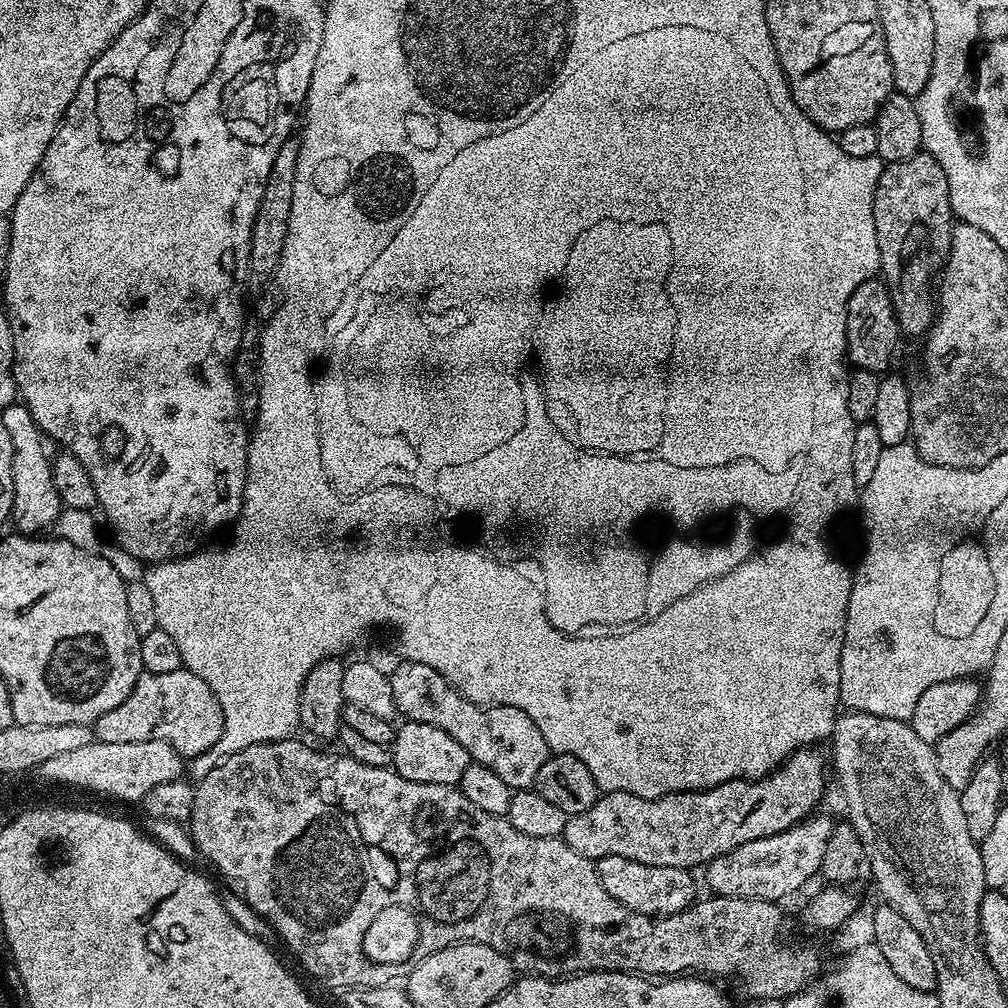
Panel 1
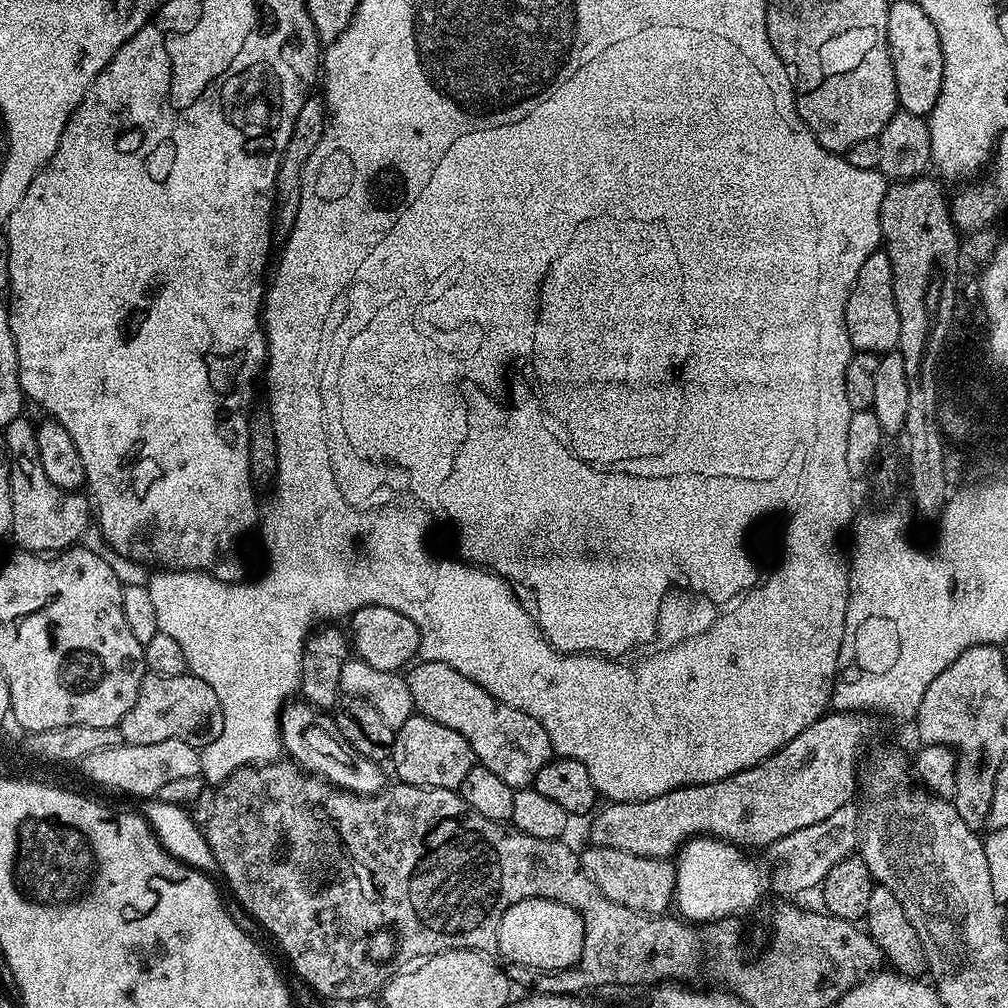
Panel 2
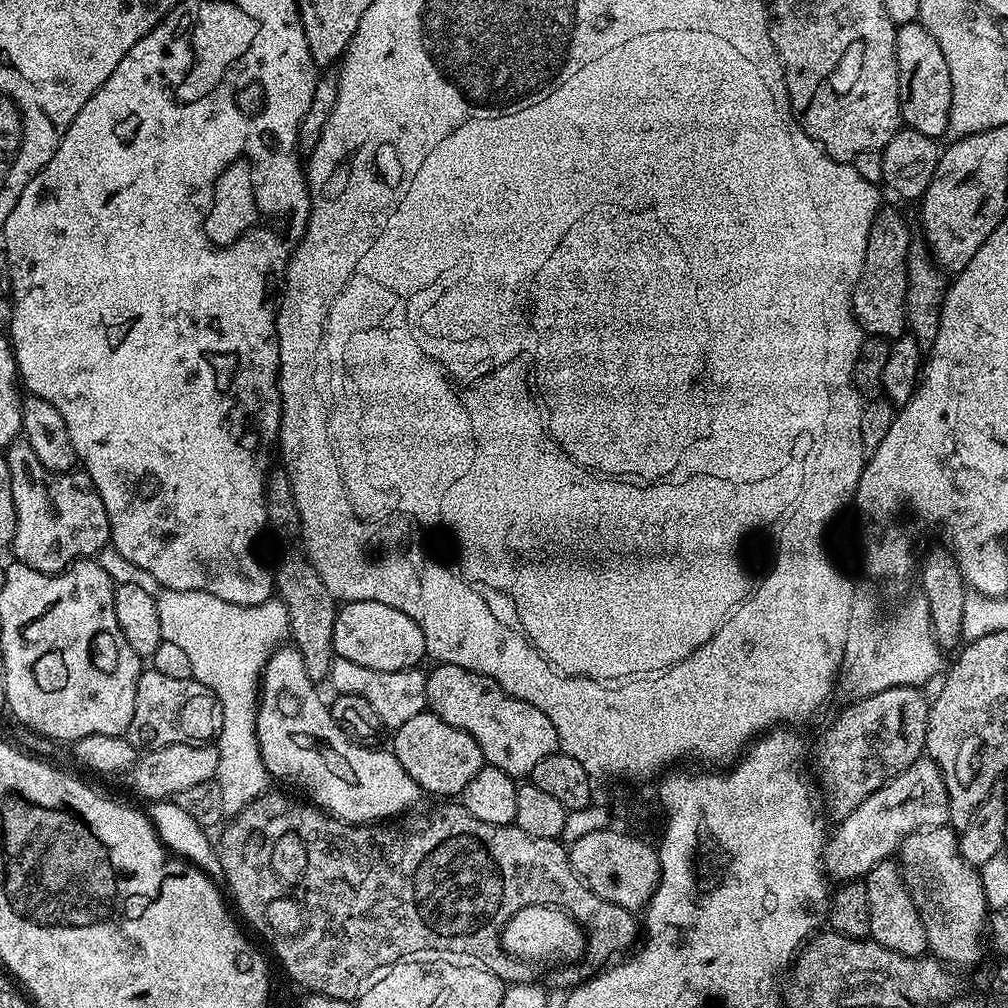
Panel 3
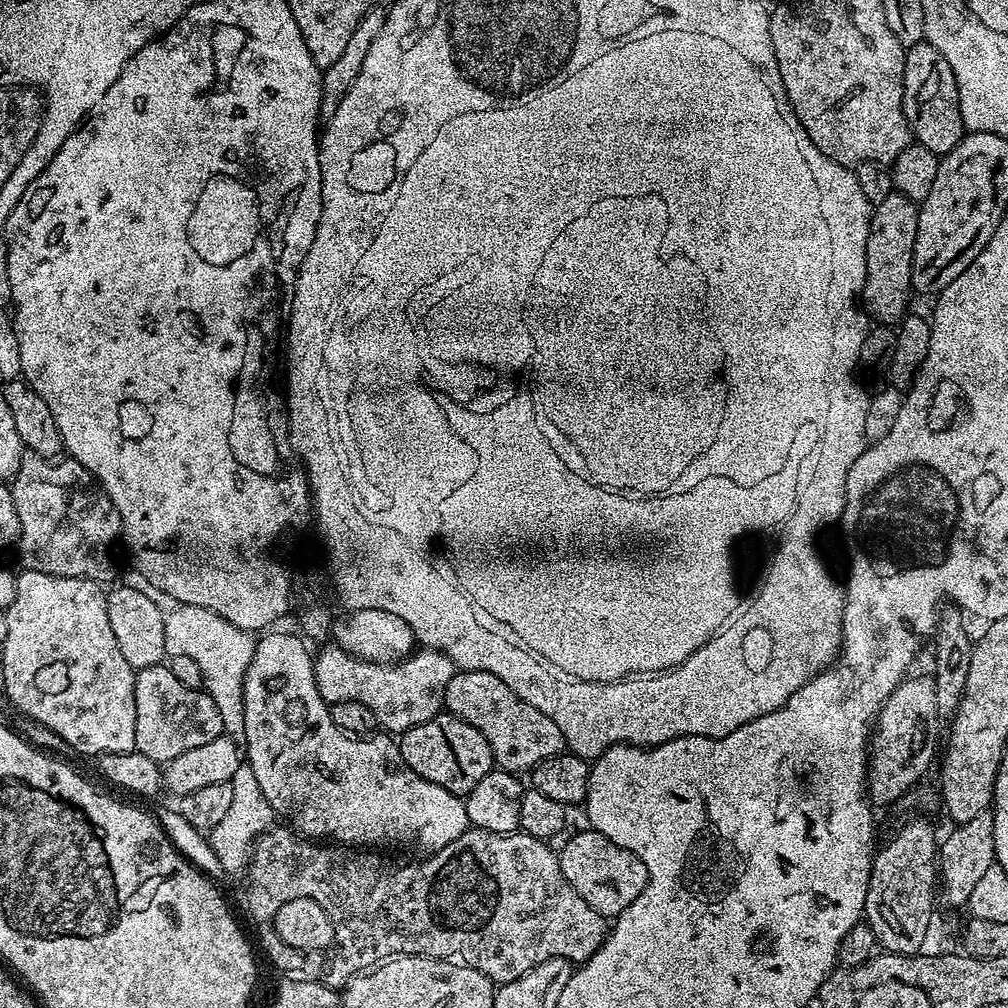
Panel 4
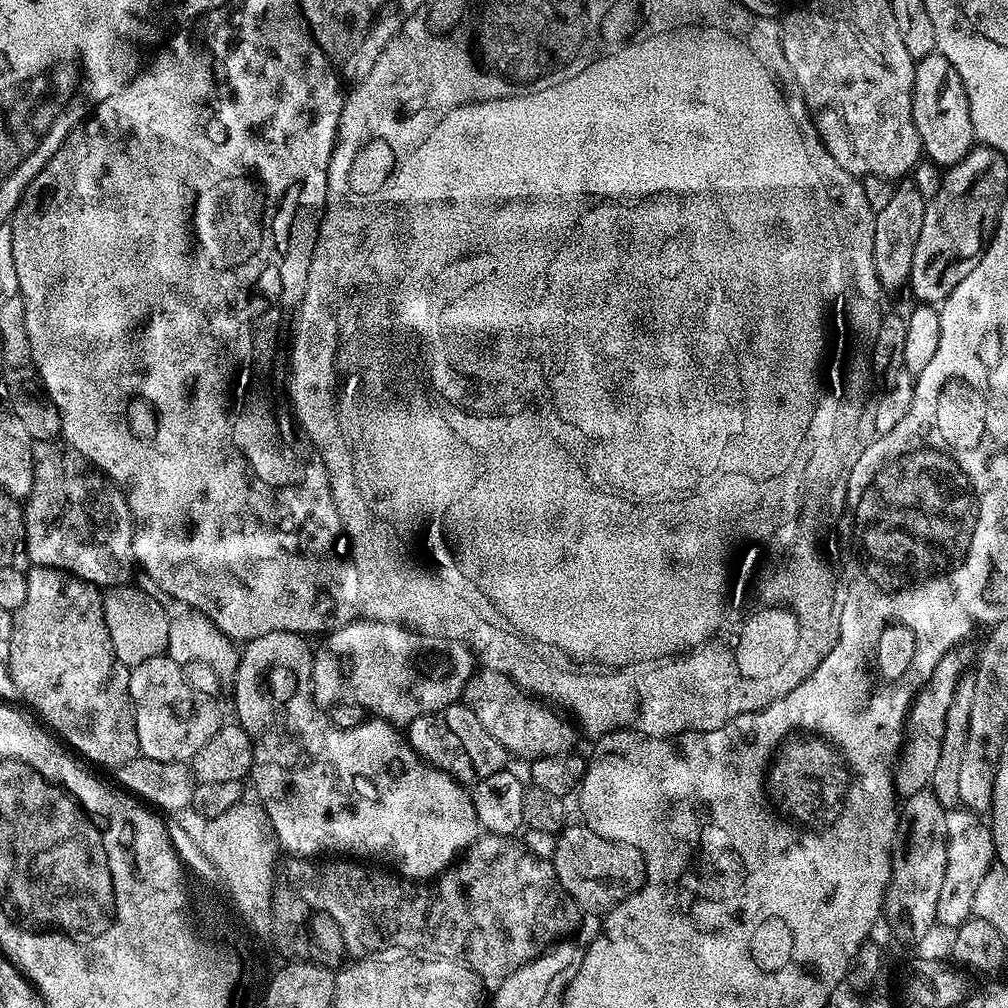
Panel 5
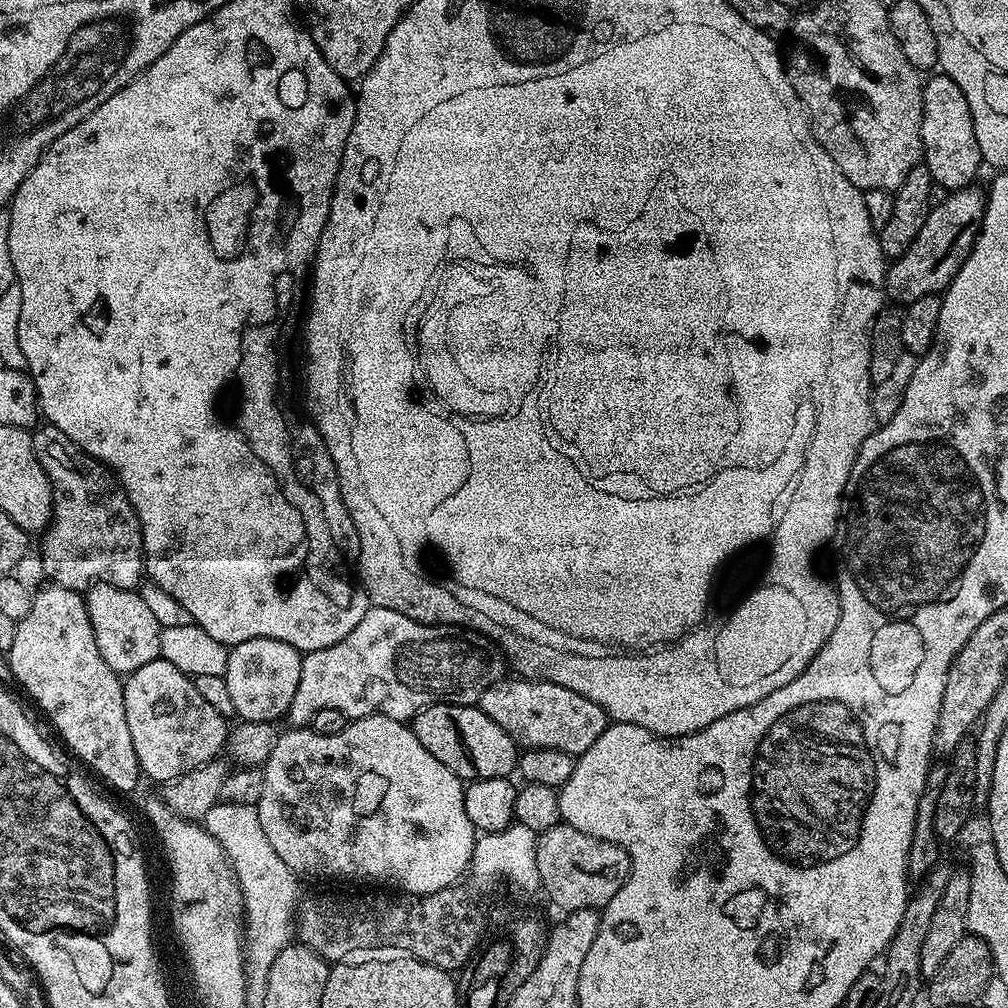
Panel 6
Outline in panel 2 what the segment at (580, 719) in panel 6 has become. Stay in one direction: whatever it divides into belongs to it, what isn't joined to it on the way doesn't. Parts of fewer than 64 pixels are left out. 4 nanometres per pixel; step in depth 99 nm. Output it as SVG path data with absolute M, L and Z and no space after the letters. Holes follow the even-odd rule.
M421 659L419 663L413 663L406 672L413 709L434 722L442 722L442 726L450 726L450 730L458 730L470 742L478 763L498 774L506 786L515 790L535 785L538 770L554 756L550 738L540 723L530 718L530 714L498 702L498 698L470 682L466 674L458 674L454 666L446 666L446 662Z

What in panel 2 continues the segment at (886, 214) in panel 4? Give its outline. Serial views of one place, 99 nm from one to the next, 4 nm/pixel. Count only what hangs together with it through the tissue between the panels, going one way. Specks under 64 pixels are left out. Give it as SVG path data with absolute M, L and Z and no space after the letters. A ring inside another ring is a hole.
M877 250L862 262L858 278L846 298L846 330L856 352L883 354L893 351L899 342L899 316L894 300L894 275L888 253Z

